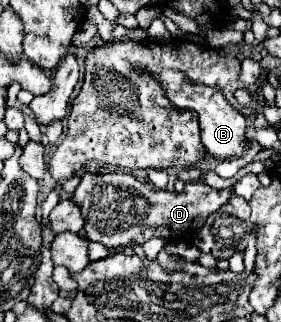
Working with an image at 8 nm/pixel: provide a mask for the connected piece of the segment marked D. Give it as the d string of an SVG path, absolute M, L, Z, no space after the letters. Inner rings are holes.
M85 174L77 186L73 200L81 206L85 232L91 242L101 242L107 248L143 246L151 238L161 240L191 240L205 220L227 204L233 188L213 190L205 182L189 182L183 192L155 190L131 174Z

